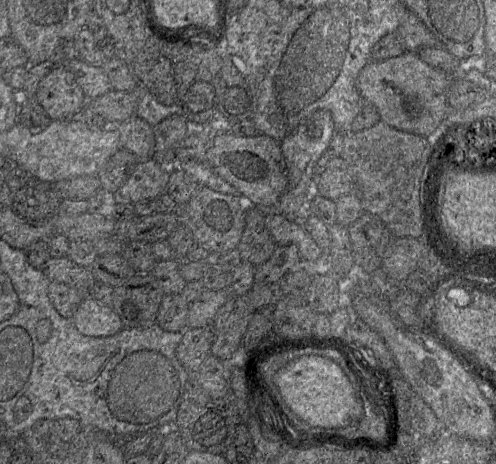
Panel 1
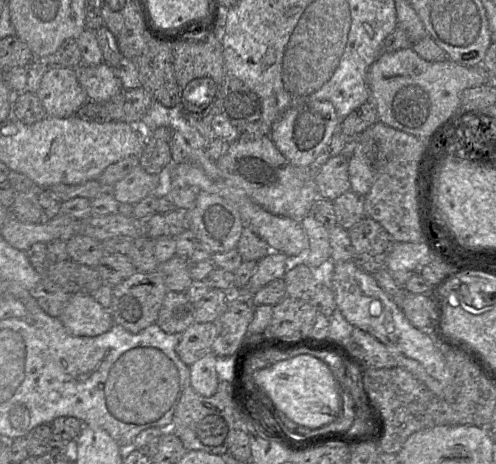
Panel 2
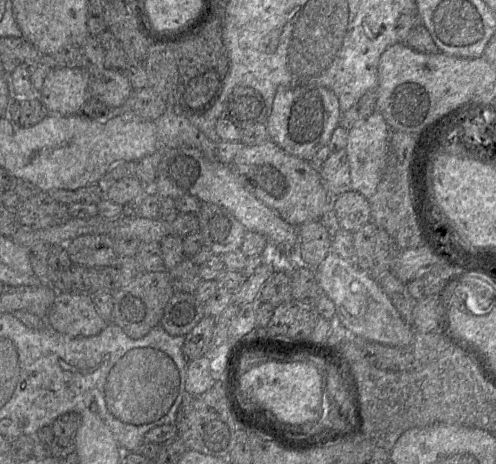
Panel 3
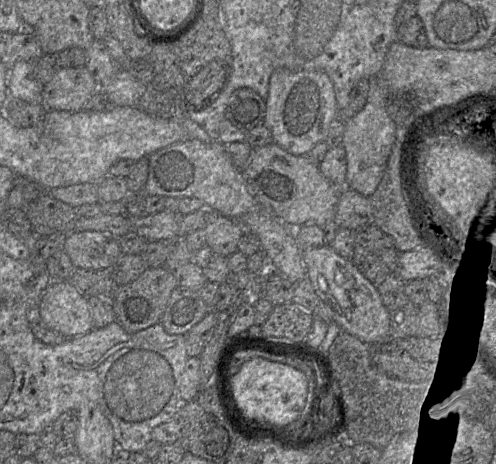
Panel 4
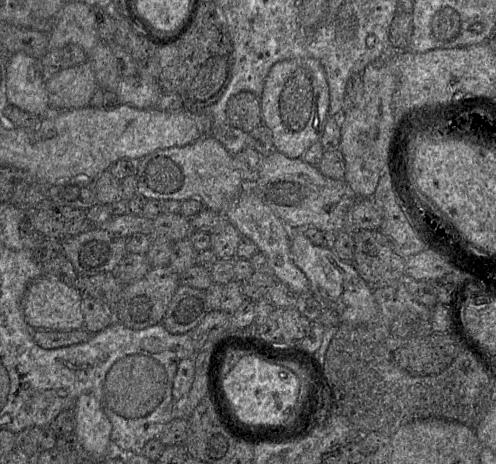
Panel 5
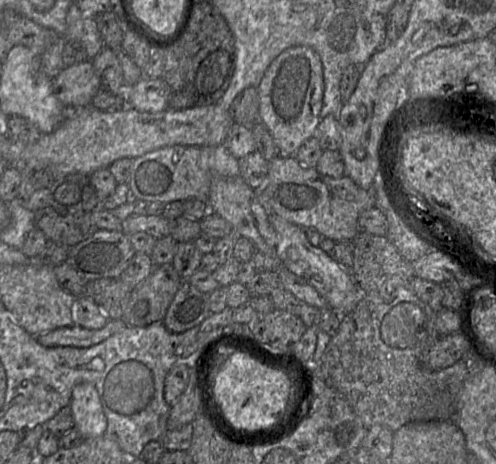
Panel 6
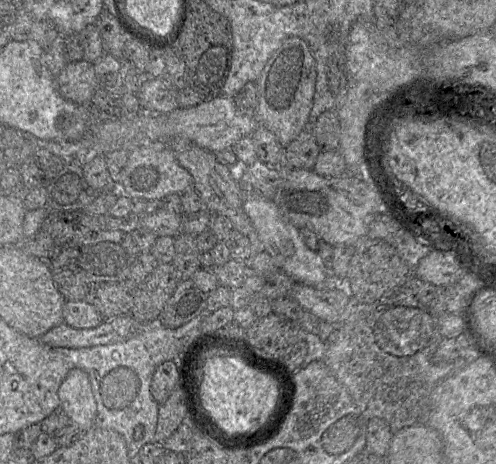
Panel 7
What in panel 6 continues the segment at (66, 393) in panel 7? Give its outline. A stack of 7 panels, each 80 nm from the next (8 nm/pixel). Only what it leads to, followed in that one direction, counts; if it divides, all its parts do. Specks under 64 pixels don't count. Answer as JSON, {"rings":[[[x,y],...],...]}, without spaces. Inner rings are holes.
{"rings":[[[80,383],[74,386],[69,407],[74,420],[74,428],[83,439],[104,435],[107,419],[97,390],[92,384]]]}

